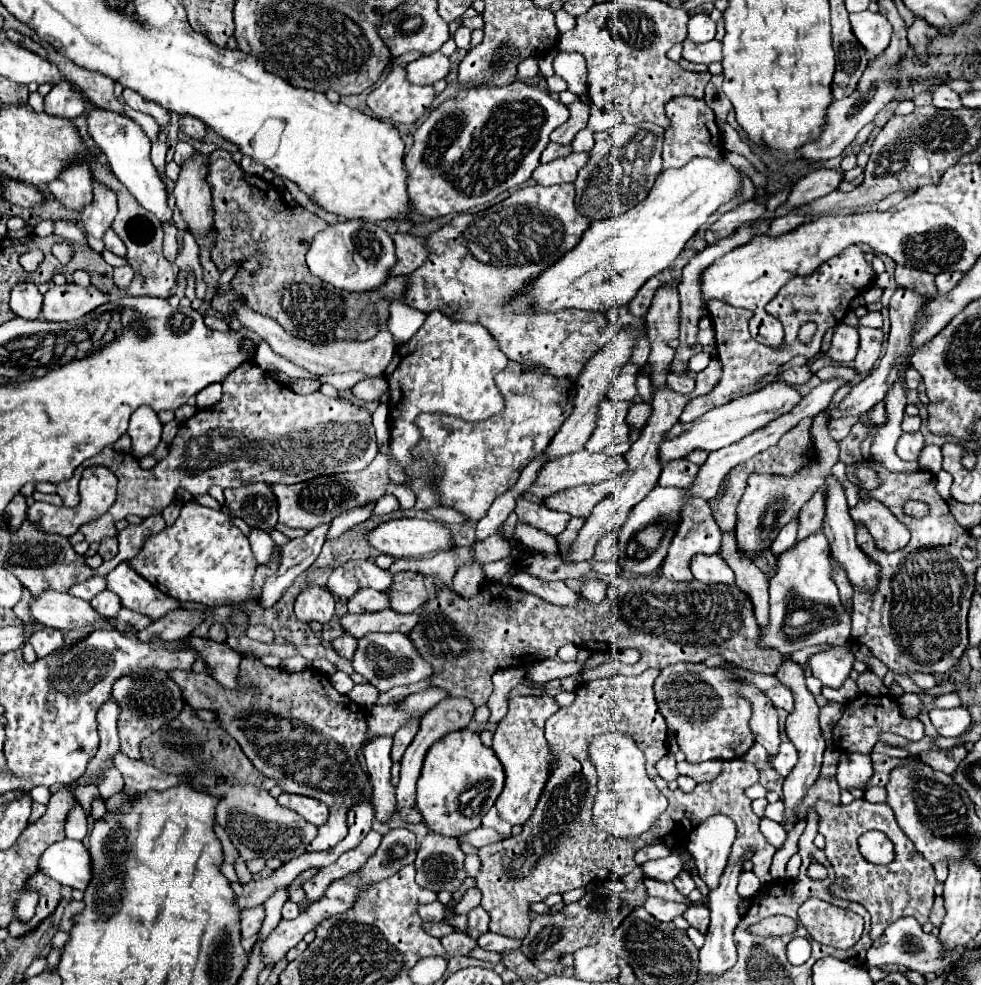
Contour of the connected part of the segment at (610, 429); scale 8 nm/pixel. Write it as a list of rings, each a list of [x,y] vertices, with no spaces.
[[[603,400],[599,406],[599,420],[593,436],[585,444],[589,452],[595,452],[593,448],[609,446],[613,442],[629,442],[629,424],[625,422],[627,410],[631,402],[613,402],[613,400]]]

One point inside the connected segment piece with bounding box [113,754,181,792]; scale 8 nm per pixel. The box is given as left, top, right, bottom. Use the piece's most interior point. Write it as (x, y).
(138, 776)

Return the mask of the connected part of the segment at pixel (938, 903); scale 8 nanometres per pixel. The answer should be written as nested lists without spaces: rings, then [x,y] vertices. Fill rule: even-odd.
[[[937,896],[935,898],[935,906],[933,906],[933,912],[931,912],[931,922],[933,926],[939,926],[943,922],[943,916],[945,916],[945,906],[943,906],[943,896]]]

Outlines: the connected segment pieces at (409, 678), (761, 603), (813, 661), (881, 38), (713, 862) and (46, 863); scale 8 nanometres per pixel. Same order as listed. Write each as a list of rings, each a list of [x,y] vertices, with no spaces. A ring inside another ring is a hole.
[[[371,632],[369,636],[363,636],[359,640],[355,656],[353,656],[353,668],[363,678],[367,678],[375,688],[381,692],[387,692],[395,686],[411,686],[415,682],[421,682],[433,674],[431,664],[419,656],[415,644],[411,644],[411,638],[407,634],[387,634],[387,632]]]
[[[723,534],[723,546],[719,552],[725,562],[731,566],[735,572],[735,584],[749,596],[753,604],[753,612],[759,624],[759,630],[767,628],[769,620],[769,594],[767,594],[767,578],[765,574],[745,556],[737,550],[735,536],[733,534]]]
[[[827,646],[825,650],[813,654],[807,660],[807,666],[813,670],[813,676],[819,678],[825,686],[839,688],[851,672],[855,656],[849,648]]]
[[[865,10],[859,14],[851,14],[849,20],[851,20],[851,28],[853,28],[857,40],[867,50],[869,56],[879,56],[887,48],[893,28],[883,14],[879,14],[879,12],[873,14],[873,12]]]
[[[711,816],[689,834],[687,850],[695,856],[699,878],[709,890],[719,886],[723,868],[735,840],[735,824],[727,816]]]
[[[61,840],[51,844],[39,858],[39,872],[59,880],[63,886],[85,890],[91,880],[91,858],[79,840]]]

